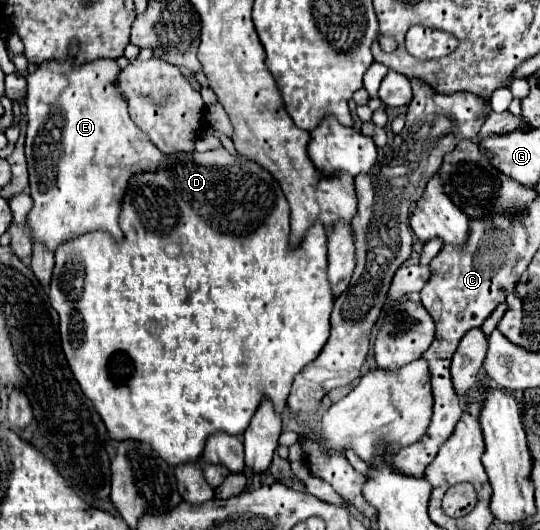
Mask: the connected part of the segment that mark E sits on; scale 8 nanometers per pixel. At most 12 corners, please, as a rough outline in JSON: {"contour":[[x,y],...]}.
{"contour":[[114,59],[28,75],[32,237],[116,241],[128,179],[166,157]]}

